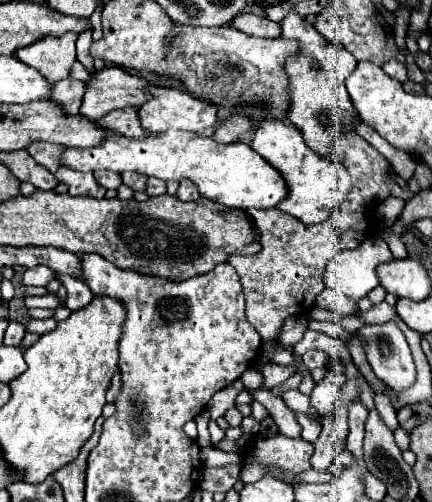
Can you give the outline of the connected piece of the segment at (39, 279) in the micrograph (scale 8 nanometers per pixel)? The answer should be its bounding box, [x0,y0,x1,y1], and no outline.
[24,265,54,287]

